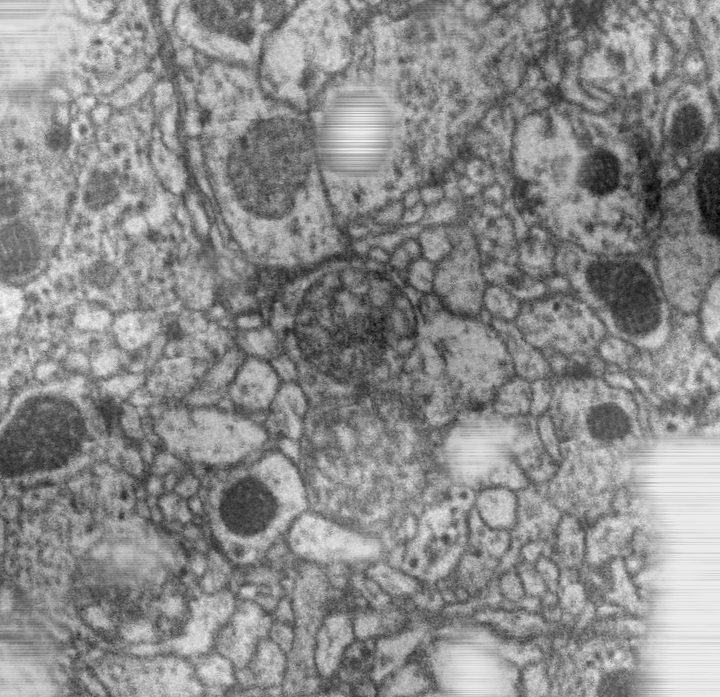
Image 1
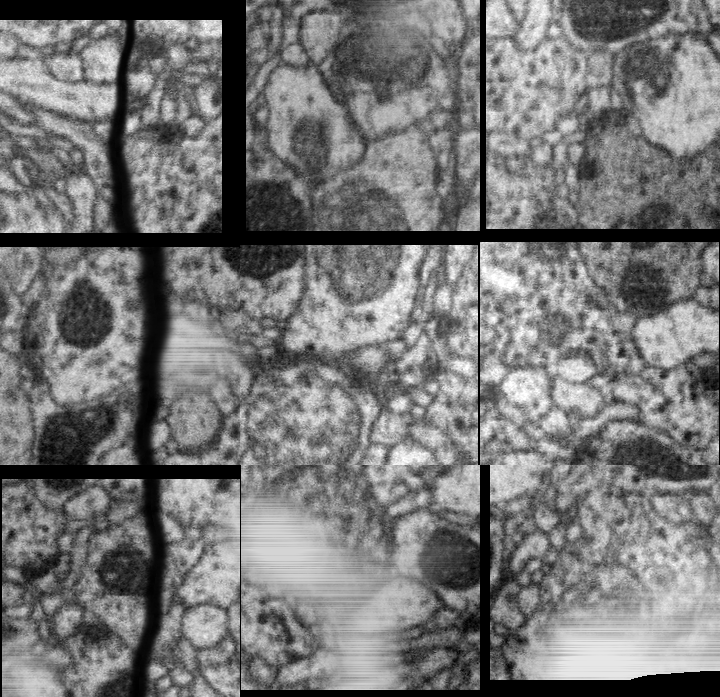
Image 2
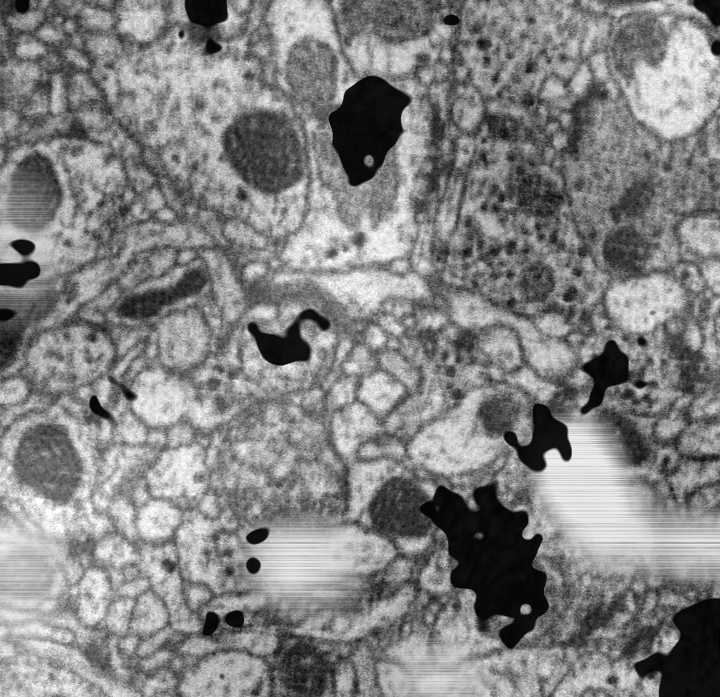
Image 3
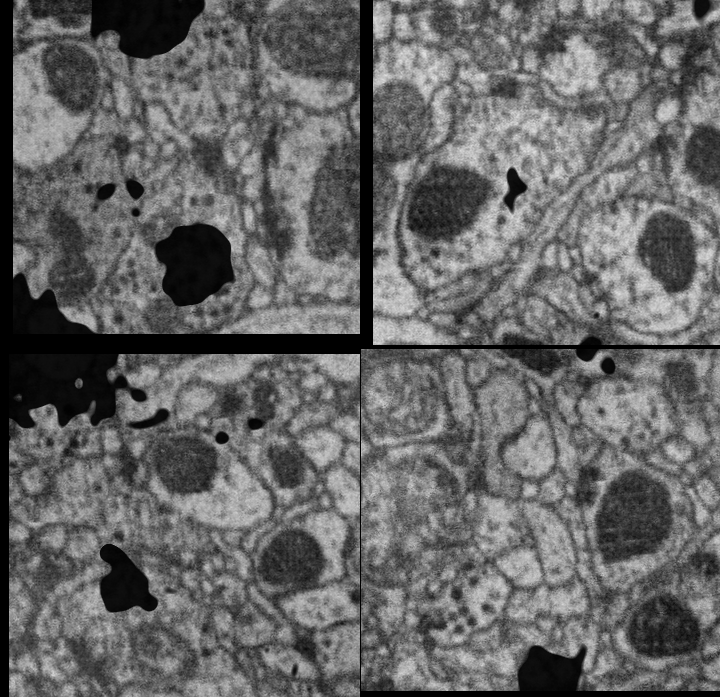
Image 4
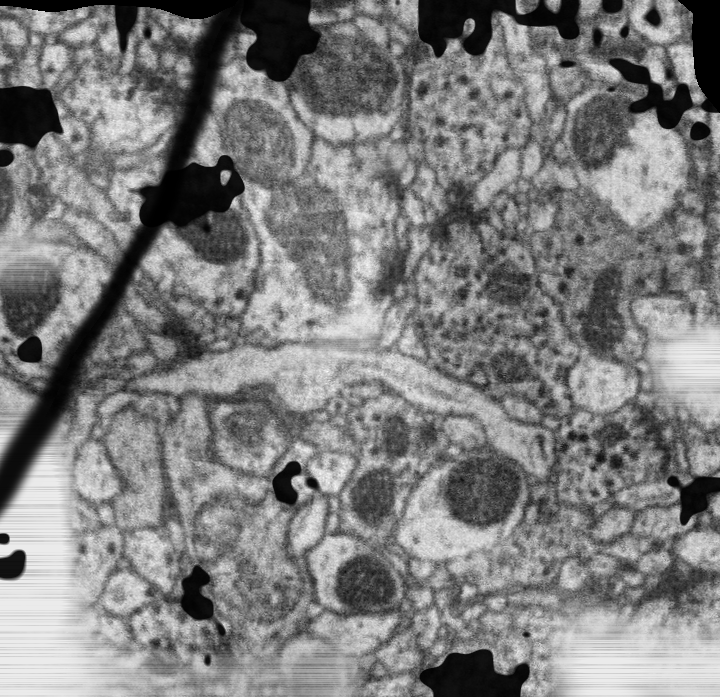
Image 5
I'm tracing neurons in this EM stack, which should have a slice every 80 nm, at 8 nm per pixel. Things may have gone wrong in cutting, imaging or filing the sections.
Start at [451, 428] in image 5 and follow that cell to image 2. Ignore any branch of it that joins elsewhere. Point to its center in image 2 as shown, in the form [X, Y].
[529, 388]

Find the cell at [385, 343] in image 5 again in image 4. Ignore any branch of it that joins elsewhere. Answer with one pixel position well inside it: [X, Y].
[257, 258]

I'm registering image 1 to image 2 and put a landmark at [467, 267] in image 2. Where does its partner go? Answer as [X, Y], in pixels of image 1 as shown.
[173, 199]

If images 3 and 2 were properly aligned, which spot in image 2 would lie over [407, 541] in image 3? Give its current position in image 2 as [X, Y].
[458, 586]

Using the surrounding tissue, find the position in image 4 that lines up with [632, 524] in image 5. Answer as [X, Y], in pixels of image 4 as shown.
[31, 491]

